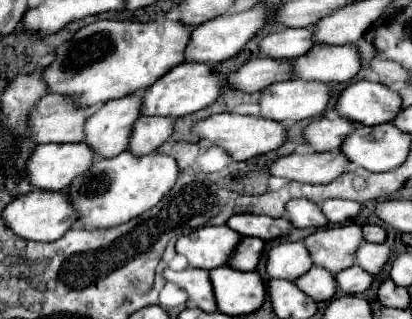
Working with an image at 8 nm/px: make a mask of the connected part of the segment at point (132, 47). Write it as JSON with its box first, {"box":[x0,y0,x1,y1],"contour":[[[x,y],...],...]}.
{"box":[42,20,192,106],"contour":[[[98,20],[80,28],[68,42],[66,58],[62,46],[56,50],[56,60],[44,70],[42,78],[48,92],[76,96],[86,106],[104,104],[112,98],[122,98],[152,86],[166,70],[182,62],[192,28],[180,20],[164,22],[110,22]]]}

